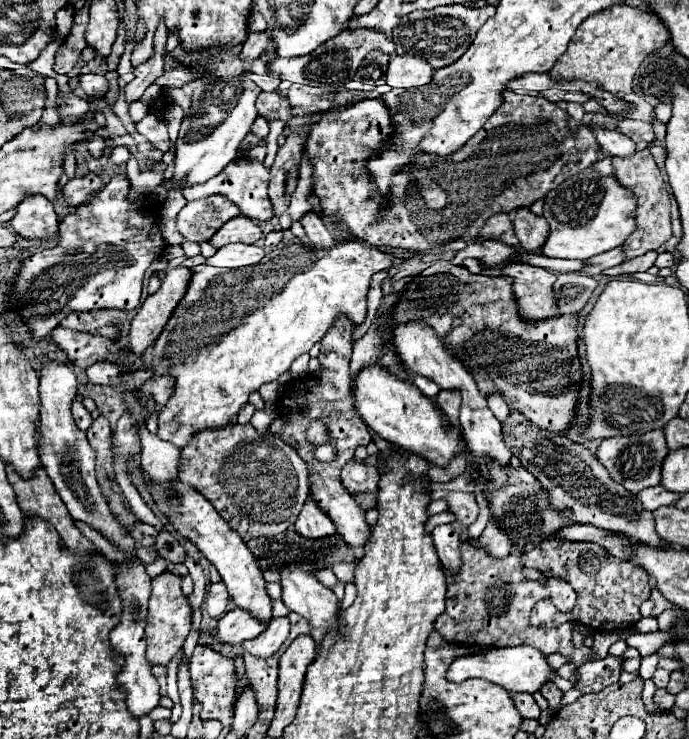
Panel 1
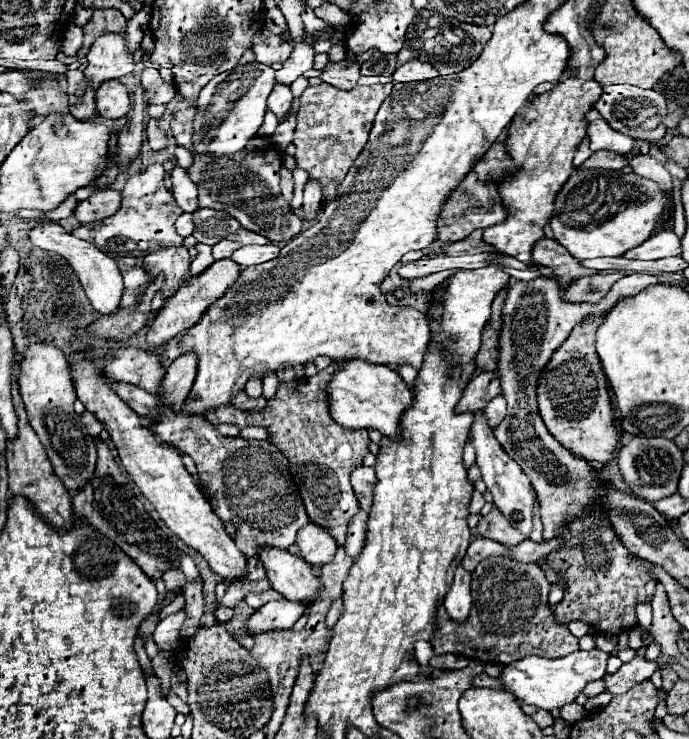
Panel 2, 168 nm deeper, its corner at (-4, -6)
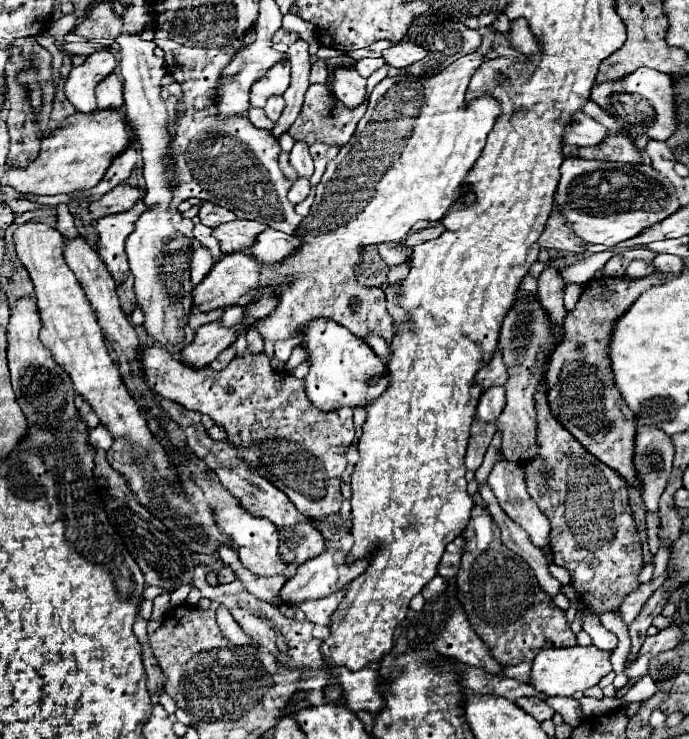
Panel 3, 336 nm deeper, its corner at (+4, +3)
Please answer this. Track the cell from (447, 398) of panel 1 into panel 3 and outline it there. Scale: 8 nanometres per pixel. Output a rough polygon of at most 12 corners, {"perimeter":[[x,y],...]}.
{"perimeter":[[494,353],[474,377],[482,389],[506,383],[506,365]]}

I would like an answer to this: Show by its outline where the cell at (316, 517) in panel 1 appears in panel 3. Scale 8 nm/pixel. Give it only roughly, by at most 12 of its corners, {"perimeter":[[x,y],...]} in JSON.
{"perimeter":[[312,523],[280,529],[286,563],[302,565],[324,551]]}

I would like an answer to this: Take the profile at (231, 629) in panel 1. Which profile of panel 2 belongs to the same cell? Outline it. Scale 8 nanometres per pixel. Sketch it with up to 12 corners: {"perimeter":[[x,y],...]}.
{"perimeter":[[268,602],[246,622],[248,634],[292,628],[308,602]]}

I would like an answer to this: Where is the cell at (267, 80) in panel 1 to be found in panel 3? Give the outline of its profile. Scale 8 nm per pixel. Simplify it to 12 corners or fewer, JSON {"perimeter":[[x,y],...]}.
{"perimeter":[[270,97],[264,107],[268,119],[274,123],[284,109],[284,97]]}

